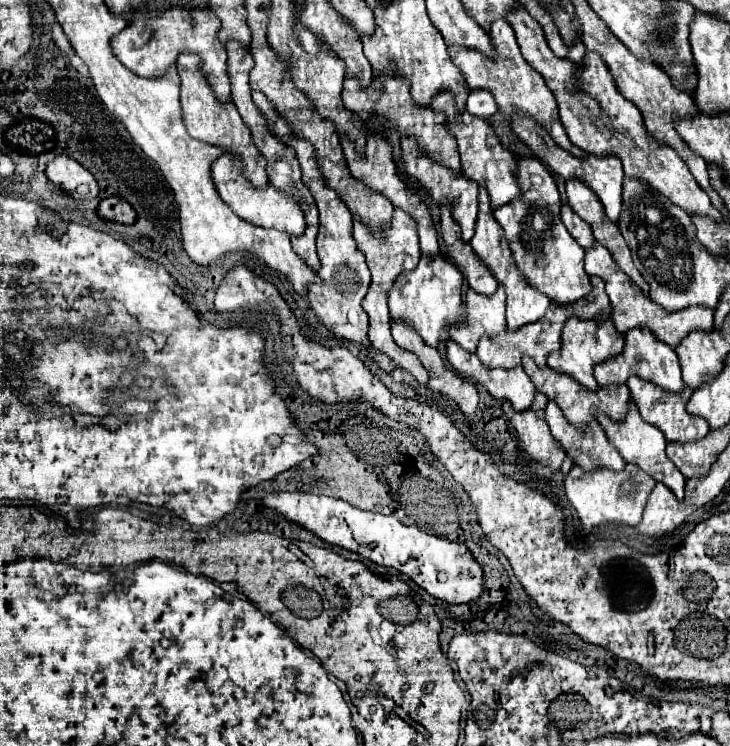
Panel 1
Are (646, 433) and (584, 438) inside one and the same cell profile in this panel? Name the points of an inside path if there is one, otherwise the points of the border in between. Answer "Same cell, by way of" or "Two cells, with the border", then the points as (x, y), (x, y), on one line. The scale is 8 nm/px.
Two cells, with the border (596, 420), (601, 424), (609, 441), (619, 450), (626, 463)

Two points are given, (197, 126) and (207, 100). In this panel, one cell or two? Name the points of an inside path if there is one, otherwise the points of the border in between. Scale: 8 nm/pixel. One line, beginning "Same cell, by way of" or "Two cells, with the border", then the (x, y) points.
Same cell, by way of (201, 126)

